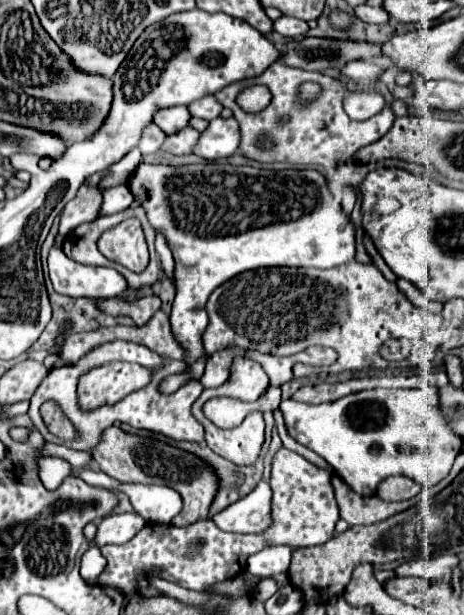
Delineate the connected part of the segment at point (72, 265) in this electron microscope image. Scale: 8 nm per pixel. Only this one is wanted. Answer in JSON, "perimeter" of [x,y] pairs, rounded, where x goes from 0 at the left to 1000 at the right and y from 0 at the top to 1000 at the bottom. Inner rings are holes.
{"perimeter":[[[131,405],[106,411],[106,450],[127,480],[149,483],[248,483],[274,473],[274,457],[244,434],[192,434],[149,421]]]}

